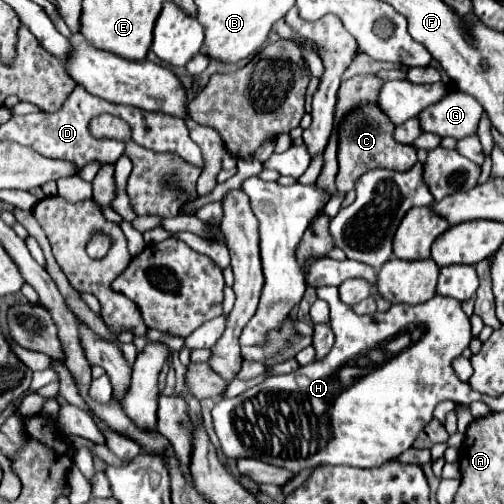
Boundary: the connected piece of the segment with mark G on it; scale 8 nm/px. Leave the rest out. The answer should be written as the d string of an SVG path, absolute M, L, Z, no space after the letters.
M450 91L436 105L430 105L418 115L420 129L424 133L454 137L458 141L476 133L482 111L482 105L472 95Z

